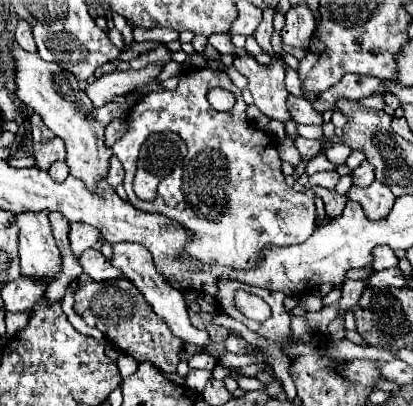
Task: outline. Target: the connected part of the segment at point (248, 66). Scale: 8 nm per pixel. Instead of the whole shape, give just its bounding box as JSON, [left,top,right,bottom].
[233,56,289,120]

